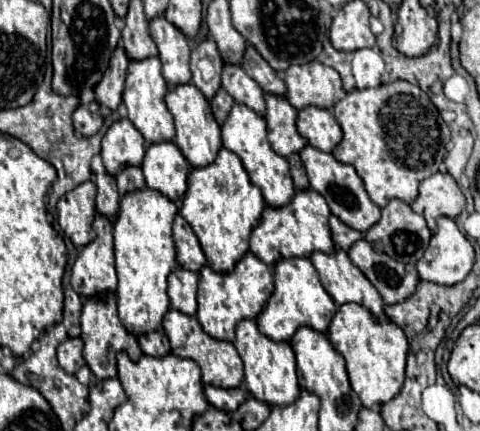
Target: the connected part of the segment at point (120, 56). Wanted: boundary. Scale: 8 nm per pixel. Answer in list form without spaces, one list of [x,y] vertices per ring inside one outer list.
[[[121,47],[115,49],[115,57],[111,59],[111,65],[109,65],[107,73],[103,75],[103,81],[95,89],[95,99],[99,105],[109,107],[111,111],[115,111],[119,107],[125,77],[127,77],[127,65],[129,65],[129,59],[127,59],[125,51]]]

